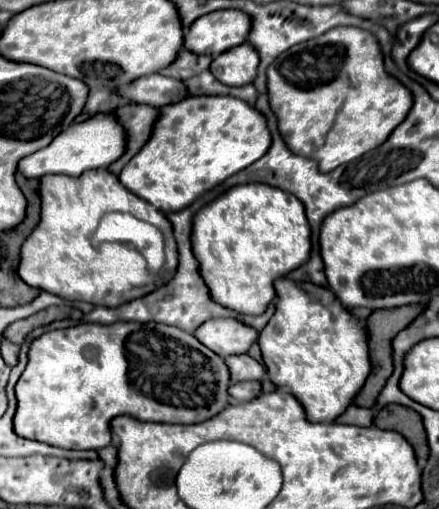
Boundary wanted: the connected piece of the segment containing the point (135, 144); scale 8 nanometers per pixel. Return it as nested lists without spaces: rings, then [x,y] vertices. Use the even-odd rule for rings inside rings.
[[[131,103],[131,105],[125,105],[121,109],[115,111],[115,115],[119,117],[119,121],[123,123],[123,127],[127,129],[129,133],[129,139],[127,139],[127,151],[125,155],[115,161],[113,165],[109,165],[107,169],[111,173],[121,173],[125,163],[137,155],[141,151],[141,147],[147,143],[147,139],[151,137],[151,131],[153,131],[153,125],[157,121],[157,117],[161,115],[161,109],[157,107],[151,107],[151,105],[137,105],[137,103]]]

